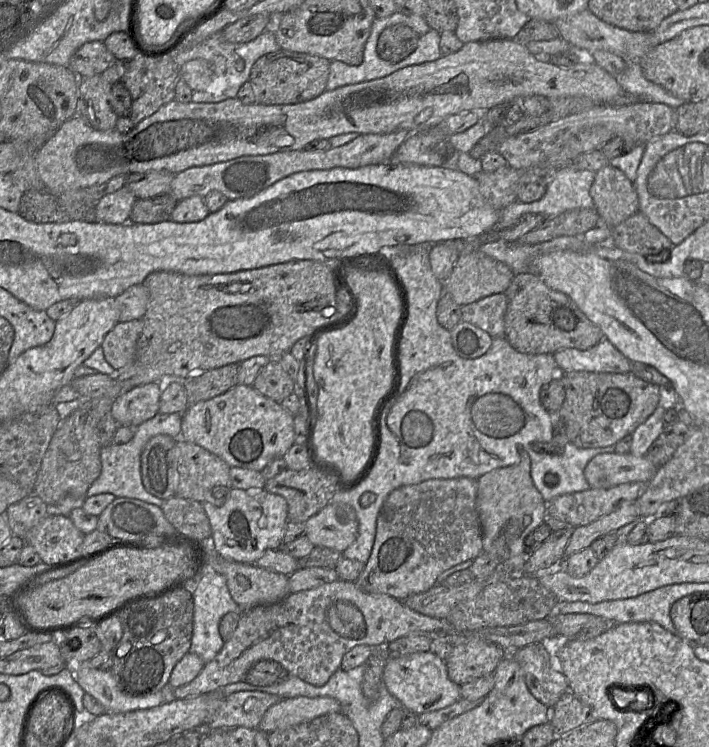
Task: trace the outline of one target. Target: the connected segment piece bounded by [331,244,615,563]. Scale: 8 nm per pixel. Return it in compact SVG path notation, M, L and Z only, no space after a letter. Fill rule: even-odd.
M416 244L416 245L400 245L390 248L388 254L391 257L393 265L397 269L400 277L408 290L409 296L409 318L405 326L403 337L400 347L400 360L401 360L401 386L397 399L390 405L383 413L381 418L381 432L382 432L382 444L376 464L371 471L368 478L355 490L351 492L336 491L331 501L343 502L352 506L356 512L358 521L358 535L356 539L342 552L342 557L347 559L354 559L360 562L366 563L373 547L375 534L376 534L376 519L381 509L381 506L388 496L388 494L394 489L405 486L418 484L429 479L450 479L457 477L469 477L472 479L478 479L483 474L490 472L494 469L506 467L510 465L517 465L520 463L523 455L528 455L530 460L530 475L537 490L542 495L543 499L551 501L553 498L574 492L584 491L590 488L589 483L585 479L584 469L587 463L596 455L601 453L614 453L615 445L606 446L602 448L578 448L572 442L568 442L561 453L548 453L548 447L544 448L542 444L548 444L553 437L553 421L555 415L549 413L542 405L540 401L540 389L541 387L558 377L558 367L553 357L553 354L524 354L514 350L508 343L506 337L492 338L492 345L490 349L482 356L475 359L465 359L460 357L454 350L451 342L450 331L442 327L436 315L437 304L442 296L442 282L439 281L431 270L428 250L432 244Z

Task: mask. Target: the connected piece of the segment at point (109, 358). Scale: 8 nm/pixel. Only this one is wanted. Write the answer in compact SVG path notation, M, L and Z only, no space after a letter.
M141 318L118 322L104 337L101 347L106 361L117 371L135 358L137 341L143 329Z

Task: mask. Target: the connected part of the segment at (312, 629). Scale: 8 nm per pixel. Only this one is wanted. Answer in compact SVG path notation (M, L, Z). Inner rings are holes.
M338 579L313 589L290 593L283 600L244 610L237 628L213 660L203 666L190 683L175 688L176 699L211 693L243 681L249 669L260 660L274 660L288 672L312 685L323 685L340 668L343 656L357 645L384 647L408 634L422 634L431 640L443 640L452 645L481 639L496 644L505 651L547 642L551 646L562 641L549 619L530 621L515 626L461 631L446 619L422 615L408 608L402 600L382 593L368 593L355 582Z

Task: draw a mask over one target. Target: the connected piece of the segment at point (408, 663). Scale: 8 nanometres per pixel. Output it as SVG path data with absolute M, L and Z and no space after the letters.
M430 651L388 658L382 681L401 706L417 715L445 708L461 698L460 685L448 678L445 661Z

